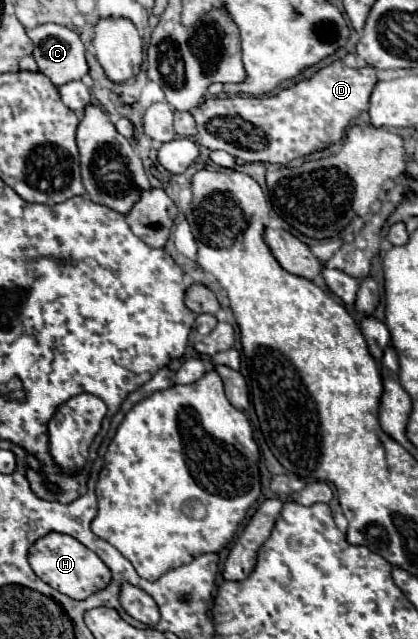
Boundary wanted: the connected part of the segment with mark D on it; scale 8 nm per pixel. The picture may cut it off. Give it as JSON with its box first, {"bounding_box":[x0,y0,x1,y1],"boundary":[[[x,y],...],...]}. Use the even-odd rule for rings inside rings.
{"bounding_box":[191,60,377,166],"boundary":[[[335,60],[329,66],[319,68],[311,78],[297,80],[293,86],[283,88],[275,96],[217,96],[207,98],[201,106],[191,110],[197,132],[199,144],[209,150],[225,150],[233,154],[241,162],[273,162],[287,166],[289,162],[309,156],[319,150],[327,150],[335,142],[341,140],[343,130],[349,126],[351,120],[359,116],[359,112],[369,108],[369,96],[377,82],[377,70],[373,66],[363,68],[349,68],[343,60]]]}

